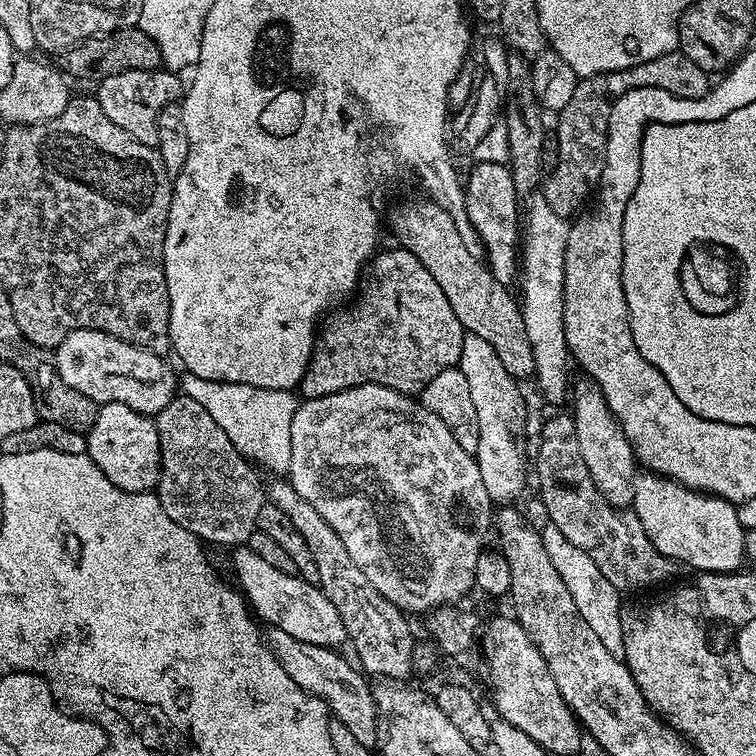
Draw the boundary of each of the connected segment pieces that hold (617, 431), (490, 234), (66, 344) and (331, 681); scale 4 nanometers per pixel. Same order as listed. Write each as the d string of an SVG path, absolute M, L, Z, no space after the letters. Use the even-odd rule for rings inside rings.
M580 378L577 384L575 381L571 385L570 400L571 403L576 403L570 409L570 415L578 434L578 451L582 454L582 462L586 462L590 470L590 478L594 478L598 494L602 494L610 506L627 509L634 498L634 476L638 472L638 461L632 443L613 418L604 395L591 378Z
M498 162L473 163L471 167L472 173L466 176L466 183L462 188L462 209L464 208L481 246L484 247L482 256L488 269L494 274L494 278L498 278L498 282L511 285L515 276L517 279L518 269L522 264L522 200L516 195L511 167Z
M83 328L66 334L64 341L54 349L54 359L58 374L62 374L62 382L66 382L66 386L74 386L78 394L86 394L86 398L90 398L97 406L121 404L130 406L130 410L138 410L144 416L155 417L178 395L177 373L172 373L171 366L164 361L165 357L161 353L139 348L125 340L117 340L105 332Z
M269 627L266 632L266 643L278 658L278 662L311 696L317 696L328 705L329 713L340 720L358 738L358 742L372 746L378 740L378 713L376 700L372 696L373 687L367 675L351 659L339 656L337 649L323 648L321 645L311 645L299 641L282 630ZM369 683L369 684L368 684ZM377 720L377 728L376 728Z

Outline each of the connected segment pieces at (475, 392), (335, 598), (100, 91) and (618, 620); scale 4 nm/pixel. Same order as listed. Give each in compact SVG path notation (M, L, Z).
M465 335L462 342L462 354L458 365L466 383L470 386L470 394L474 401L474 410L478 410L478 450L474 453L476 465L482 474L482 486L486 486L488 500L500 506L507 505L524 488L524 452L516 441L516 431L520 428L520 419L524 416L524 396L520 393L521 385L502 366L498 354L494 354L494 346L477 336Z
M276 478L272 485L268 484L266 488L267 499L280 510L285 511L290 522L297 527L302 538L306 539L306 546L314 555L314 564L318 568L318 586L325 594L326 598L336 607L347 634L347 643L352 644L352 648L356 651L355 659L358 661L359 667L363 669L369 677L383 678L388 682L404 682L407 681L408 675L413 675L414 665L412 663L412 649L414 647L414 639L412 640L412 630L407 622L407 615L401 612L400 608L394 606L388 599L383 598L378 590L374 589L366 574L354 563L354 558L347 553L346 546L338 534L334 533L330 524L322 518L318 510L311 506L310 502L306 502L304 498L296 490L292 484L284 478Z
M126 70L122 74L110 74L110 78L99 81L95 85L94 98L102 106L102 114L114 122L114 126L122 126L126 134L138 138L146 146L156 148L158 145L158 118L164 109L172 104L183 101L186 91L185 81L180 81L181 77L171 70Z
M551 522L545 523L542 535L546 554L550 554L550 562L554 564L554 570L558 570L562 582L566 582L566 590L570 590L570 598L574 598L574 606L578 606L578 614L584 619L586 626L590 626L590 630L594 630L599 641L610 650L610 654L618 660L623 660L621 593L617 592L614 586L610 586L610 582L606 582L606 578L602 578L602 570L598 570L598 566L594 566L594 558L590 558L590 554L586 554L586 550L580 550L578 546L574 546L574 542L568 542L562 534L562 530L558 530L558 526L554 526Z

